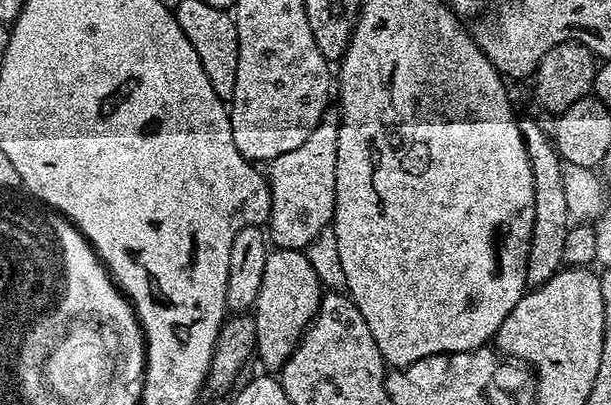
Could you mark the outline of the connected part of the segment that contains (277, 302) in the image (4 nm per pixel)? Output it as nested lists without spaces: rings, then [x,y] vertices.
[[[275,248],[267,252],[264,279],[252,310],[256,323],[256,357],[270,368],[267,370],[281,370],[310,326],[323,296],[324,287],[318,282],[316,271],[312,271],[312,263],[308,263],[303,250]]]

